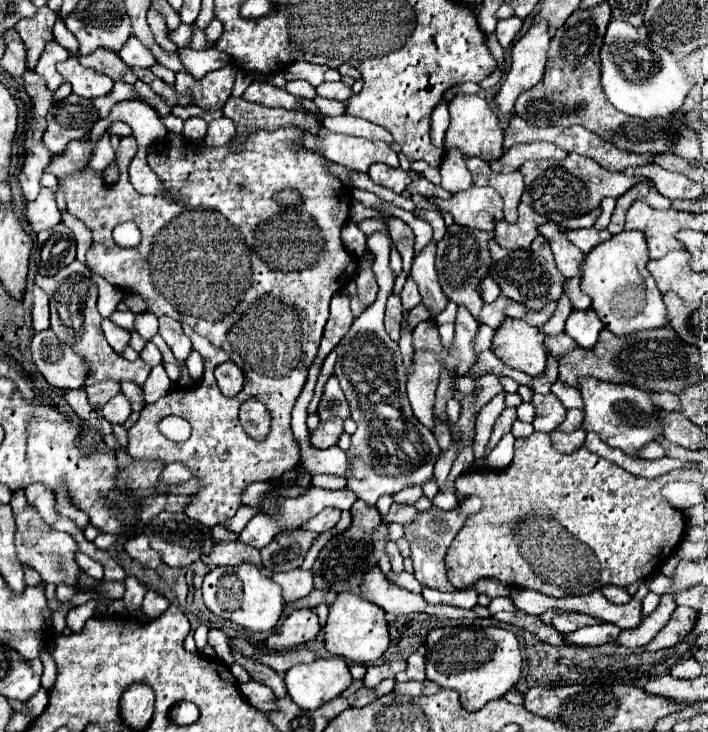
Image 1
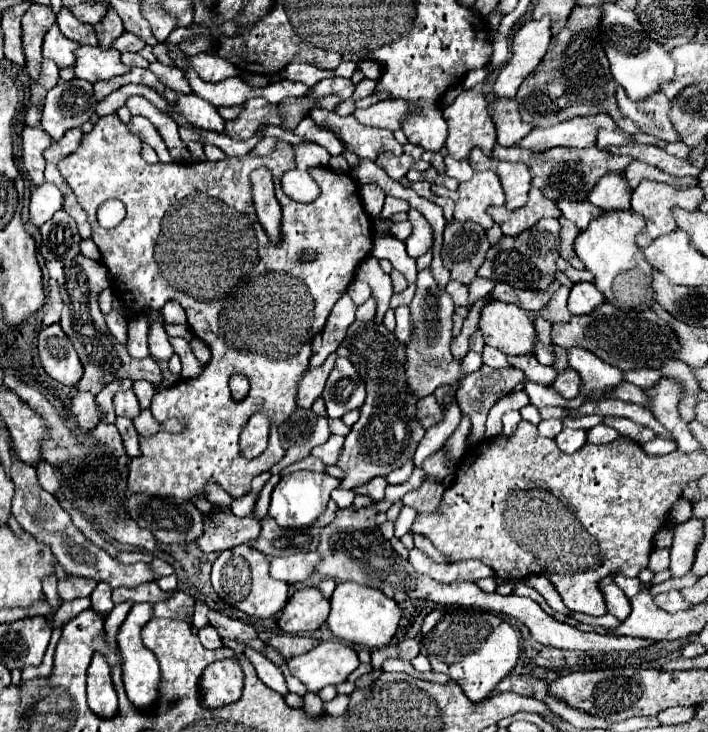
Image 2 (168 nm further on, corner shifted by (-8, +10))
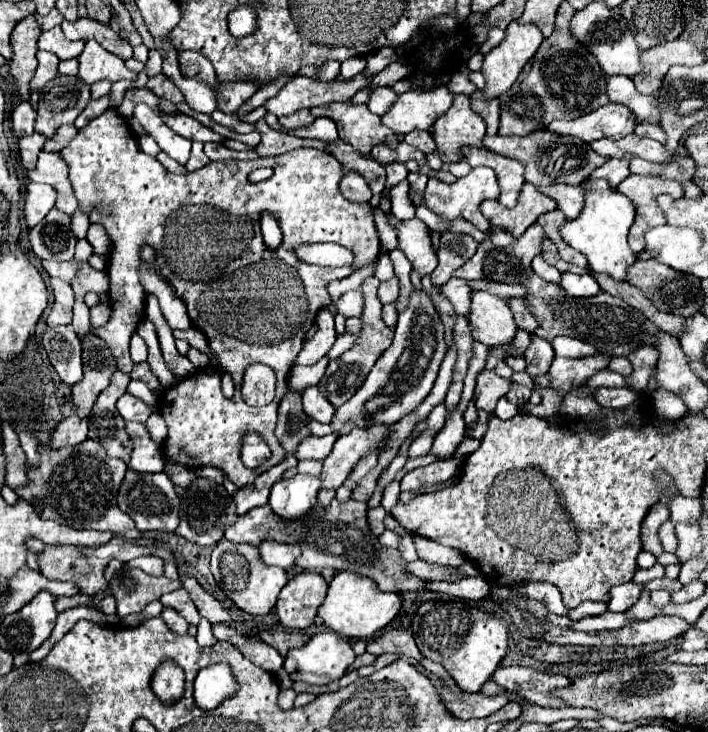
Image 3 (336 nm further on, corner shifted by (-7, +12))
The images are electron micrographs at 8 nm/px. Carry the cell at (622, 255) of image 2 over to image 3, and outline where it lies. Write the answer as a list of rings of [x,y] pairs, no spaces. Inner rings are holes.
[[[585,180],[585,206],[575,220],[565,220],[559,230],[563,240],[587,256],[593,272],[605,272],[615,280],[625,280],[625,270],[637,260],[637,254],[627,244],[627,232],[635,218],[635,206],[627,196],[613,190],[607,180]]]

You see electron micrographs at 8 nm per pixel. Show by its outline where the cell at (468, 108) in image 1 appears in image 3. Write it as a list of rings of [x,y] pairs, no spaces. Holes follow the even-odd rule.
[[[455,96],[455,104],[447,110],[447,116],[439,116],[435,128],[431,128],[437,152],[443,162],[459,162],[461,146],[481,146],[485,136],[485,122],[469,104],[469,96]]]

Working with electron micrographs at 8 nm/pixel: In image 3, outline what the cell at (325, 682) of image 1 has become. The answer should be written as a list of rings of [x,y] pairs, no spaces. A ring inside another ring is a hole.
[[[319,632],[311,636],[311,640],[301,648],[291,648],[291,652],[285,656],[283,668],[291,676],[291,680],[307,682],[307,684],[329,684],[333,680],[339,680],[347,668],[353,664],[355,652],[351,650],[351,644],[335,634],[335,632]]]

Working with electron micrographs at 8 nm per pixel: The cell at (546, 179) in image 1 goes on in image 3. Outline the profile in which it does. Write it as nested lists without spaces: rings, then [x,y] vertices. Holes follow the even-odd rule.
[[[547,128],[529,132],[527,136],[485,136],[483,146],[495,154],[515,158],[525,166],[525,180],[535,186],[547,186],[547,184],[583,184],[591,176],[591,172],[607,162],[607,158],[599,156],[585,144],[583,140],[575,136],[559,136],[555,132],[547,132]]]

